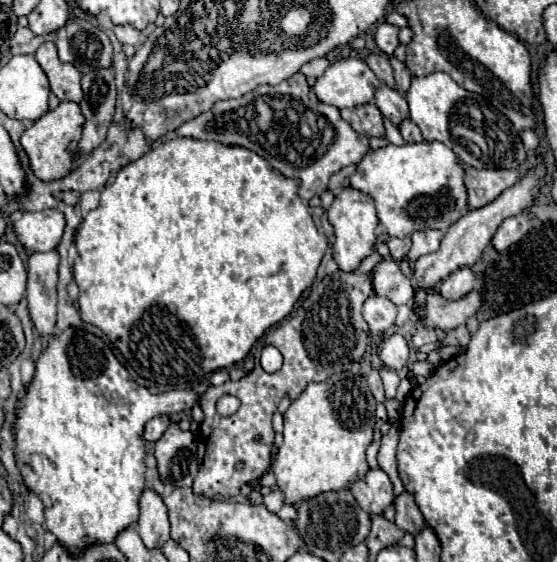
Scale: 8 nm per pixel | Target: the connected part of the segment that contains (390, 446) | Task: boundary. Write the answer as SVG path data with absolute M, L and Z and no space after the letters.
M392 425L390 431L382 437L382 443L380 443L380 449L378 449L378 465L388 473L390 481L394 483L394 493L396 497L402 495L404 491L404 485L398 477L398 471L396 471L396 445L398 445L398 437L400 437L400 431L398 431L398 425Z

